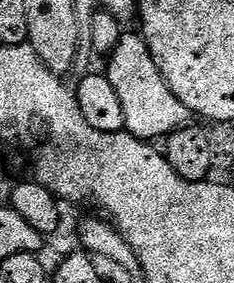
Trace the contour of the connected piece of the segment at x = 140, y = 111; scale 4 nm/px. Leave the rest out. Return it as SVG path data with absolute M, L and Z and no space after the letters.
M123 34L121 41L117 41L117 49L111 51L106 63L105 73L117 92L117 98L121 100L128 135L148 141L163 141L177 129L188 126L192 118L191 110L176 97L173 89L169 89L165 77L161 77L161 69L157 69L142 34Z

